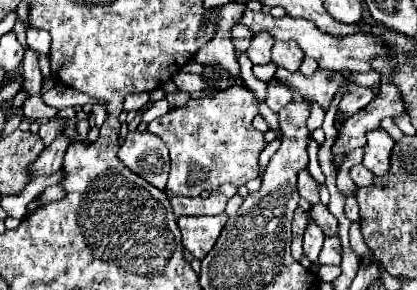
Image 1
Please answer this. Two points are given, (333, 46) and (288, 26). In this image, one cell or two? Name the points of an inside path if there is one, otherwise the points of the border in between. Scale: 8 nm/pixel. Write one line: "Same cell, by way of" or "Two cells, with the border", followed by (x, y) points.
Same cell, by way of (309, 36)

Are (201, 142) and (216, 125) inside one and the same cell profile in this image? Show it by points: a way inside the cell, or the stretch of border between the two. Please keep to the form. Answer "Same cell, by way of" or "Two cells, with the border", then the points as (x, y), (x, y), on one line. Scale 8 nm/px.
Same cell, by way of (201, 137)

